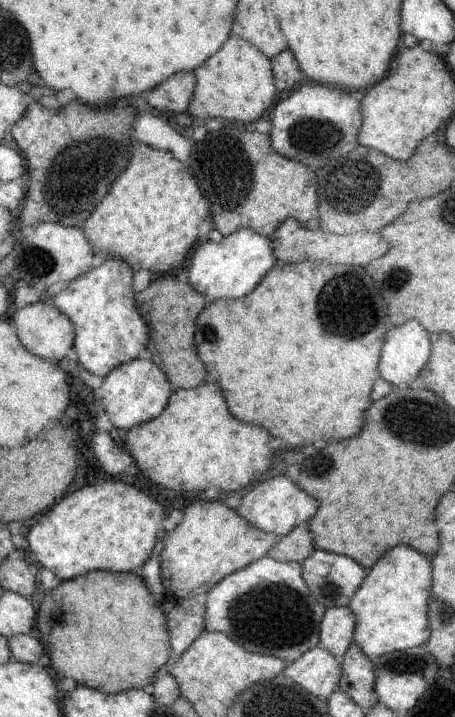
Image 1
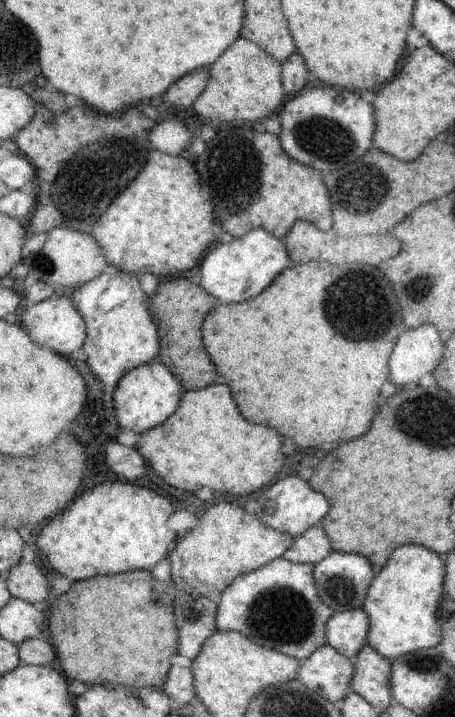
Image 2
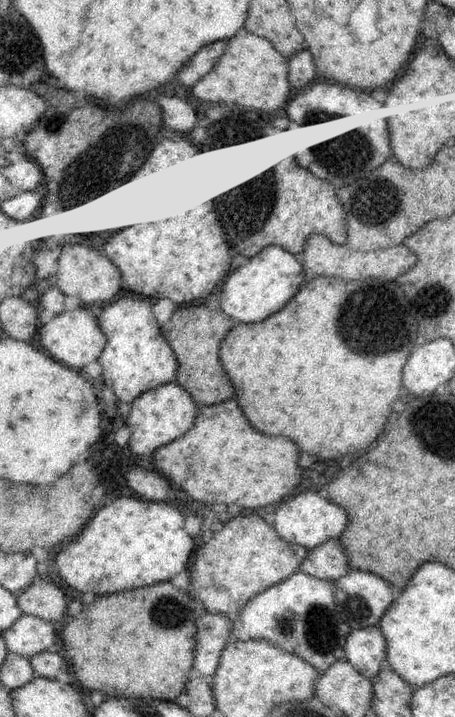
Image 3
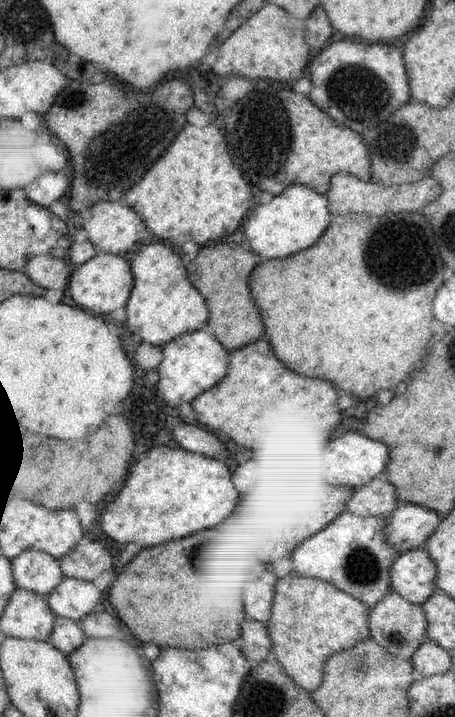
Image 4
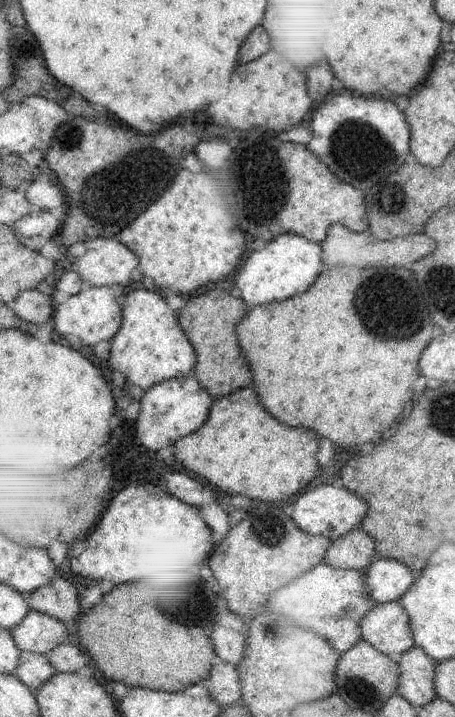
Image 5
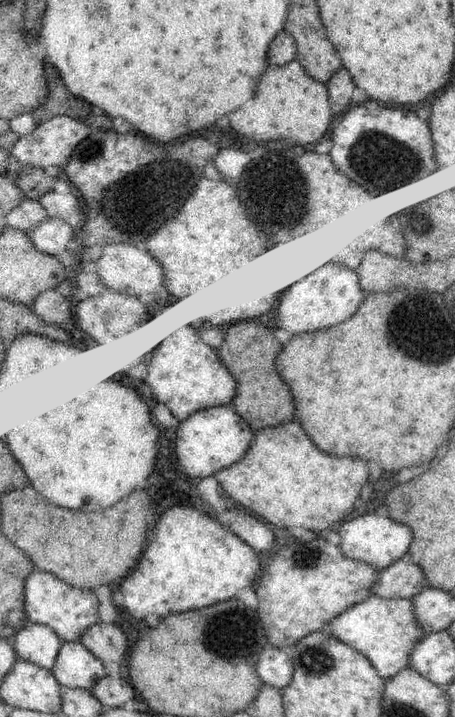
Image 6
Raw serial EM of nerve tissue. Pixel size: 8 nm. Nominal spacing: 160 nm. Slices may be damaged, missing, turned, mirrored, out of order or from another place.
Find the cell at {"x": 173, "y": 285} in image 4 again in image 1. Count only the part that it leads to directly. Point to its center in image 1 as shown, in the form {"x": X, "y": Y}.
{"x": 111, "y": 330}

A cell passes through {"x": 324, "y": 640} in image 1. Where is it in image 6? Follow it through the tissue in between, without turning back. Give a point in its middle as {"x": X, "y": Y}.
{"x": 437, "y": 658}

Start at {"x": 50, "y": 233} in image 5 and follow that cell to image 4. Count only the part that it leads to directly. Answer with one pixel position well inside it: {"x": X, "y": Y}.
{"x": 52, "y": 186}

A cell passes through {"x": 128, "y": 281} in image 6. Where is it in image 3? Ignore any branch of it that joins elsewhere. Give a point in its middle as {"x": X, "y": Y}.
{"x": 89, "y": 274}

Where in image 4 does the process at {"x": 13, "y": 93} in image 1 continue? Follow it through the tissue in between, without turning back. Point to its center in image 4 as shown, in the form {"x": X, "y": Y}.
{"x": 33, "y": 87}

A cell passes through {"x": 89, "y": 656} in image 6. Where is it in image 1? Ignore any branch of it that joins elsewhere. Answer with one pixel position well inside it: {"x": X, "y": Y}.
{"x": 14, "y": 615}

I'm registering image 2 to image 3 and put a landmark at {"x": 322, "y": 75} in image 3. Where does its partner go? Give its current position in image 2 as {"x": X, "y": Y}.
{"x": 323, "y": 80}

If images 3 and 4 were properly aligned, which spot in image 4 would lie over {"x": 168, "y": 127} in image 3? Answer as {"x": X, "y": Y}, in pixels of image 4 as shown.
{"x": 184, "y": 106}

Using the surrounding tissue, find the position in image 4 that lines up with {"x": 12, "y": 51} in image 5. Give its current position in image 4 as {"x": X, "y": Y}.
{"x": 17, "y": 22}

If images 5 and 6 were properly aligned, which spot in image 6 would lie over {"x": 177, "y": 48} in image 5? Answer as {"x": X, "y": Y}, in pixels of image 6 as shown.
{"x": 186, "y": 53}

